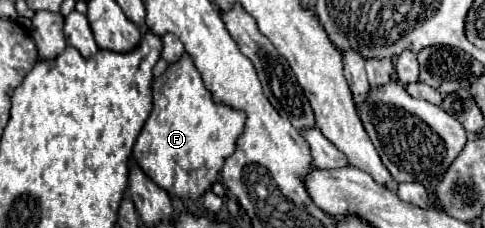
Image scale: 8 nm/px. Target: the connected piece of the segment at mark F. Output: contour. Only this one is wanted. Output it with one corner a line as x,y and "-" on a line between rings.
189,53
153,81
153,103
163,103
165,107
157,105
151,111
133,145
133,159
167,193
197,199
217,181
225,159
235,151
245,113
213,101

